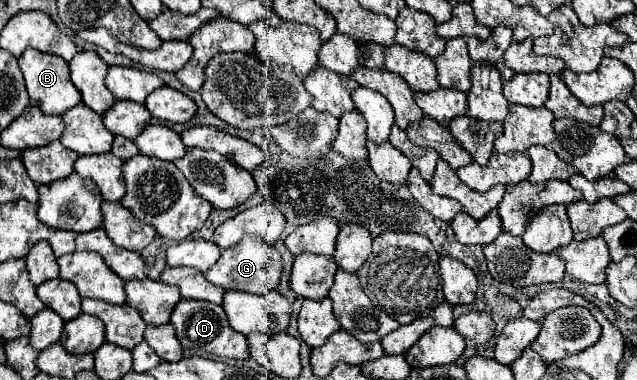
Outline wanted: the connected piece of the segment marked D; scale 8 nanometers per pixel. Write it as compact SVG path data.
M180 299L180 303L172 311L170 323L176 329L176 337L180 339L184 349L194 349L194 351L206 351L212 355L228 357L228 359L248 359L248 339L242 333L236 333L228 325L228 317L224 309L216 303L210 301L192 301L192 299Z

